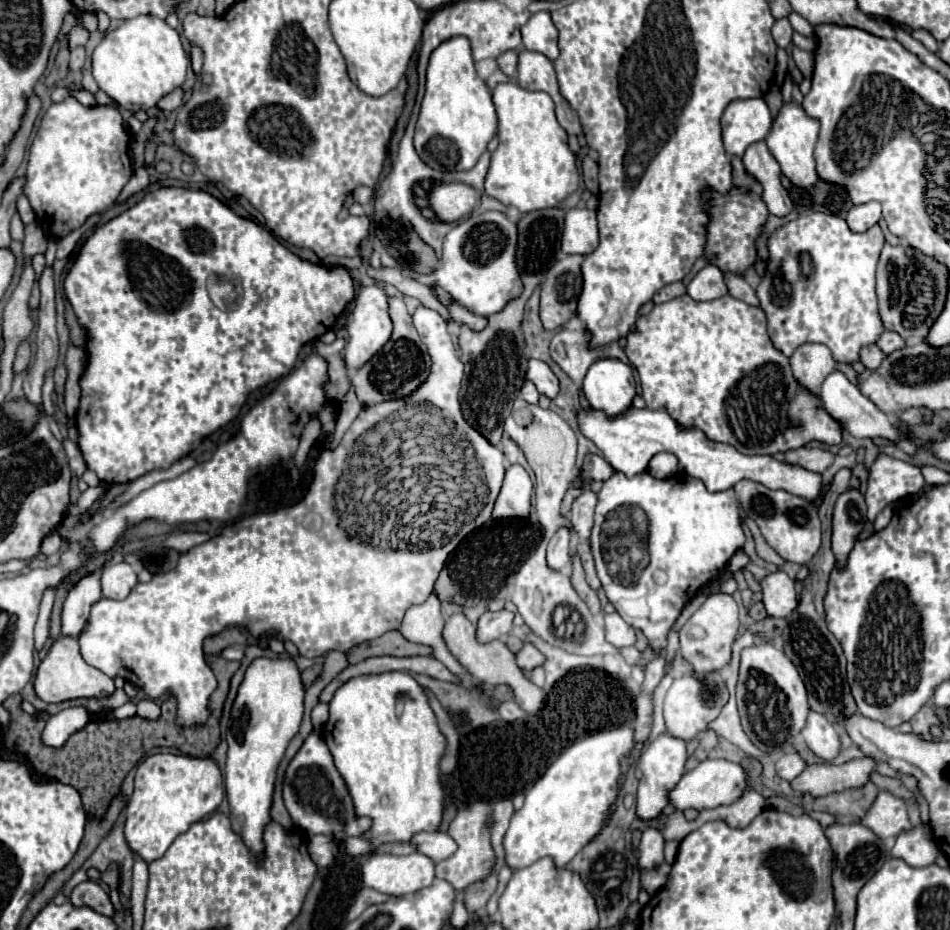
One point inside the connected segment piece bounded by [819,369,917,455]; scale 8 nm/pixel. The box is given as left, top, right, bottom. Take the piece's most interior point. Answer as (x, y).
(842, 399)

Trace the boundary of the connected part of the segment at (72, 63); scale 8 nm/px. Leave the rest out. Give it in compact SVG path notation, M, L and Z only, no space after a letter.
M83 47L71 49L71 59L69 59L69 69L73 69L73 71L79 71L79 69L83 67L83 61L85 61L85 49L83 49Z

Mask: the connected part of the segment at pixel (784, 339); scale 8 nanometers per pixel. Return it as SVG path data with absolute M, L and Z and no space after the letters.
M831 213L801 215L775 229L775 233L767 239L767 271L755 289L775 347L785 355L791 355L803 343L823 343L831 349L835 361L847 365L859 361L859 349L875 343L885 329L877 313L875 295L875 265L883 243L885 239L879 225L873 225L865 233L853 233L845 219Z

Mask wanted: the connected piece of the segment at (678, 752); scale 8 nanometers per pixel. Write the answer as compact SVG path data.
M659 735L649 743L649 747L641 753L637 767L643 771L643 777L639 781L639 791L637 791L637 817L639 819L655 819L659 817L661 809L669 803L669 791L673 785L681 779L685 771L685 761L687 761L687 747L685 741L673 735Z

